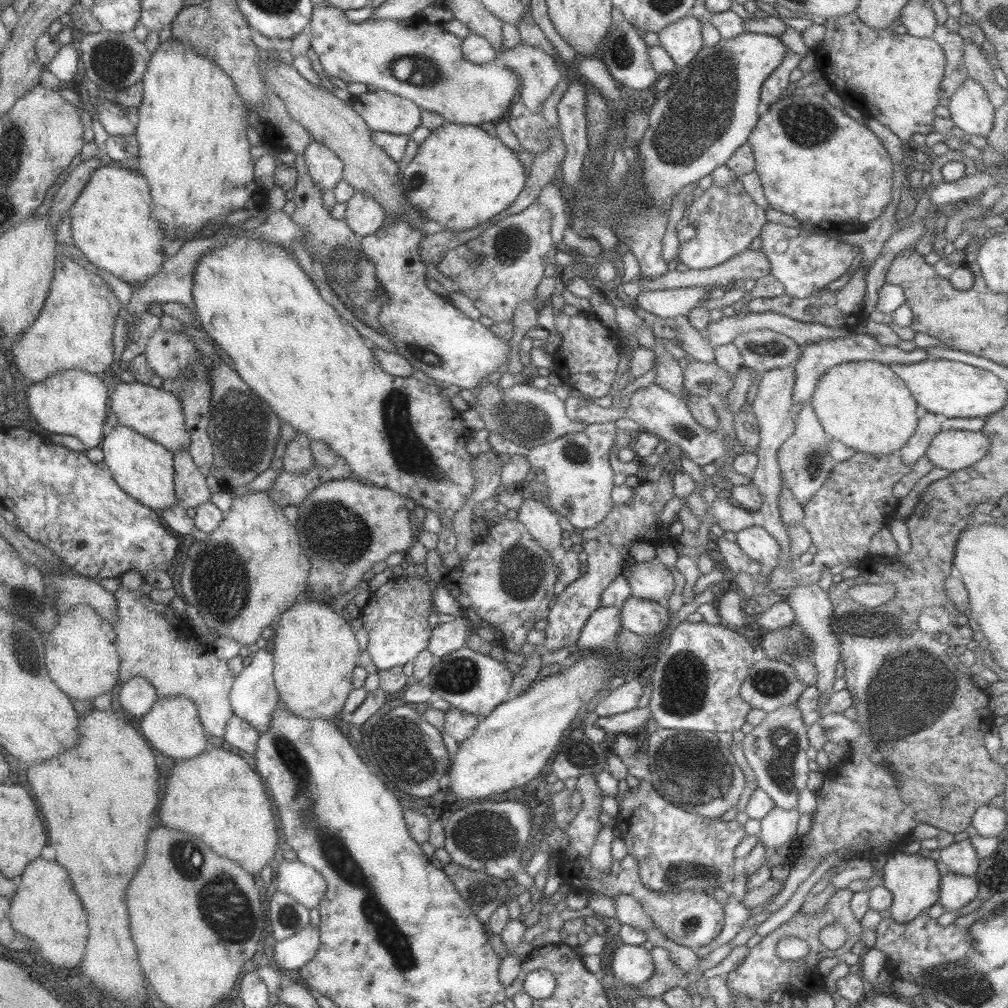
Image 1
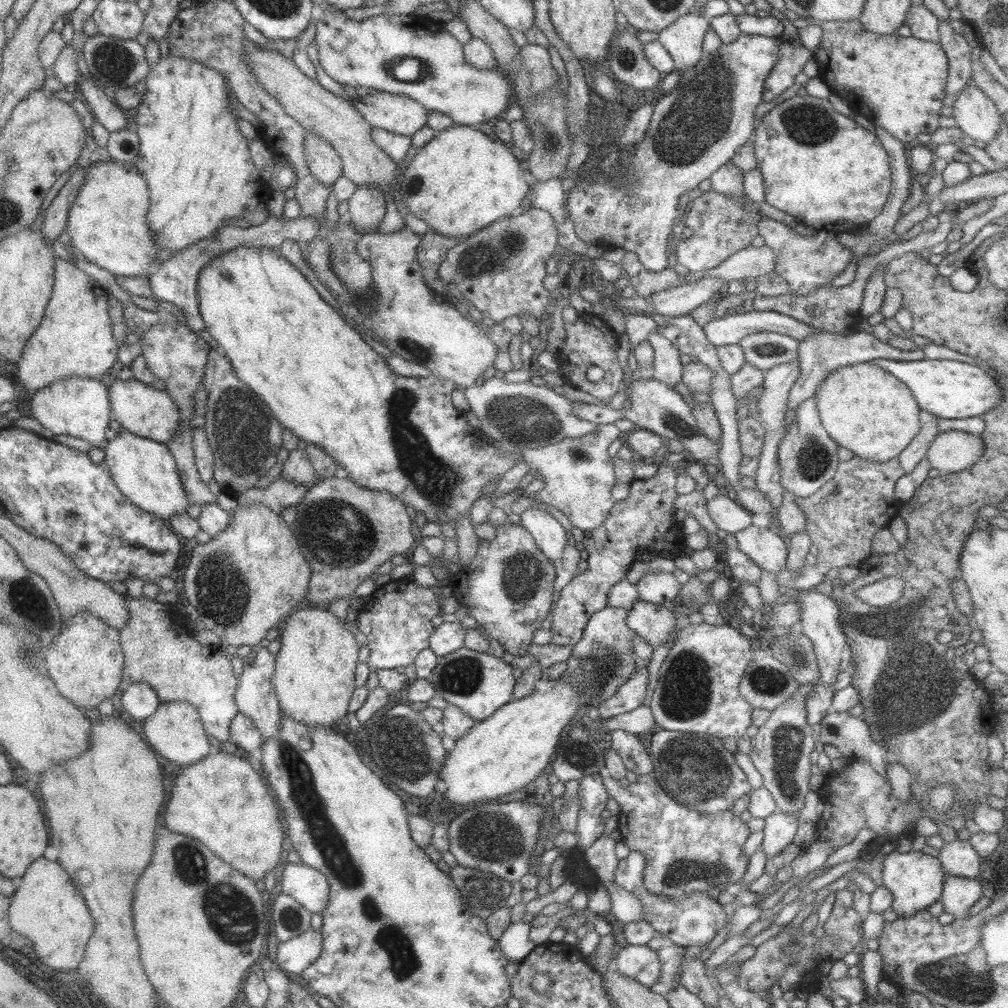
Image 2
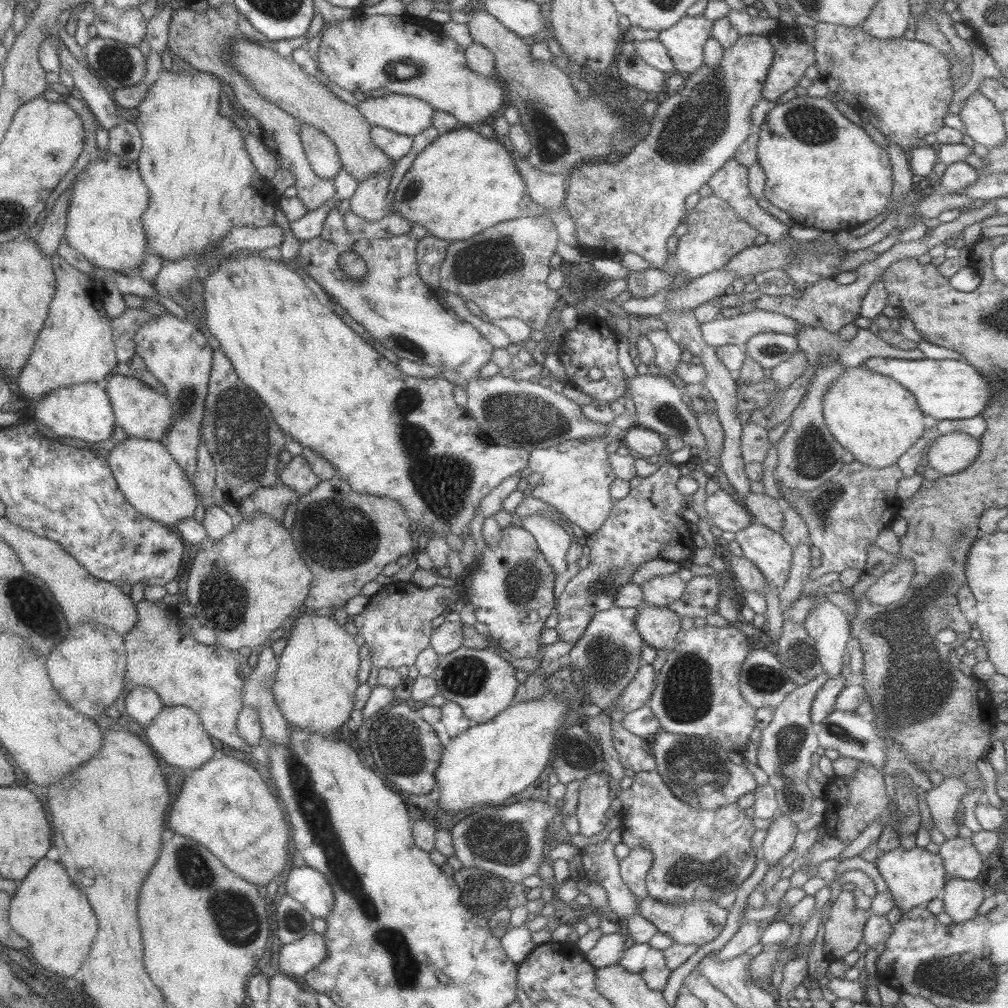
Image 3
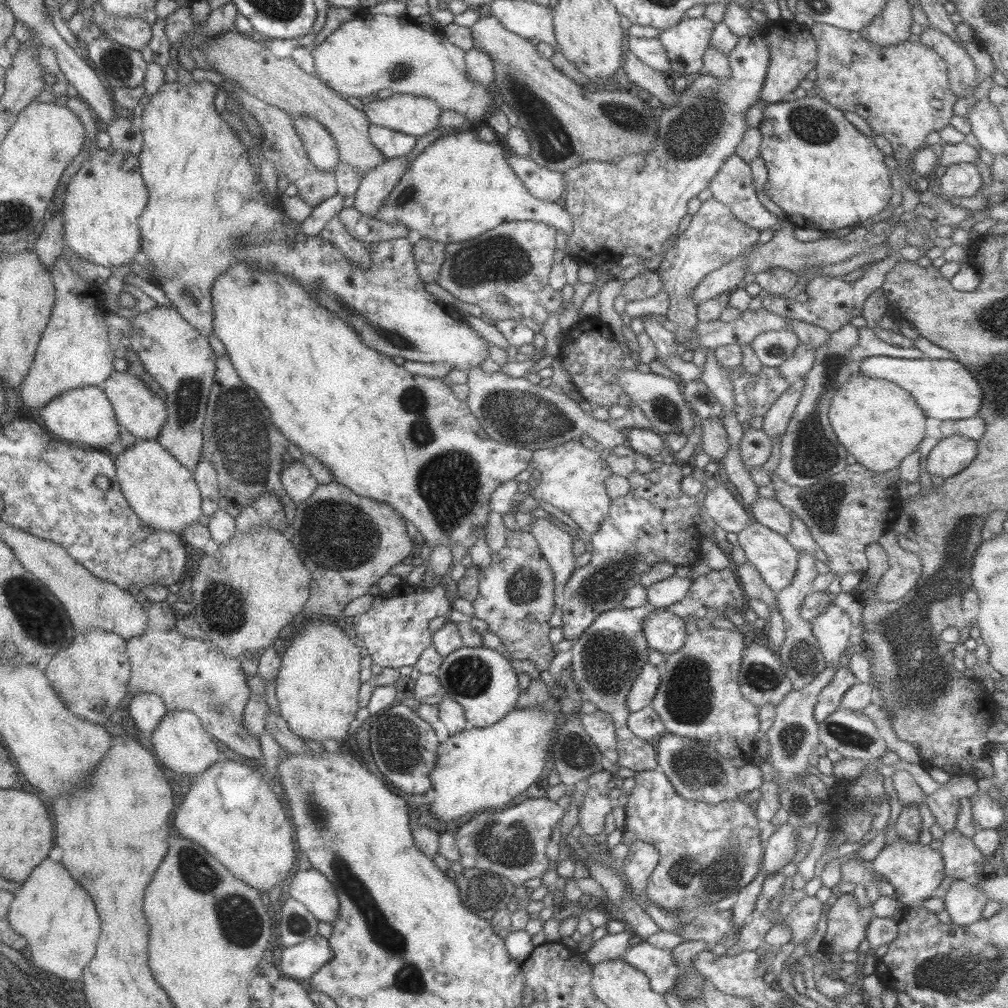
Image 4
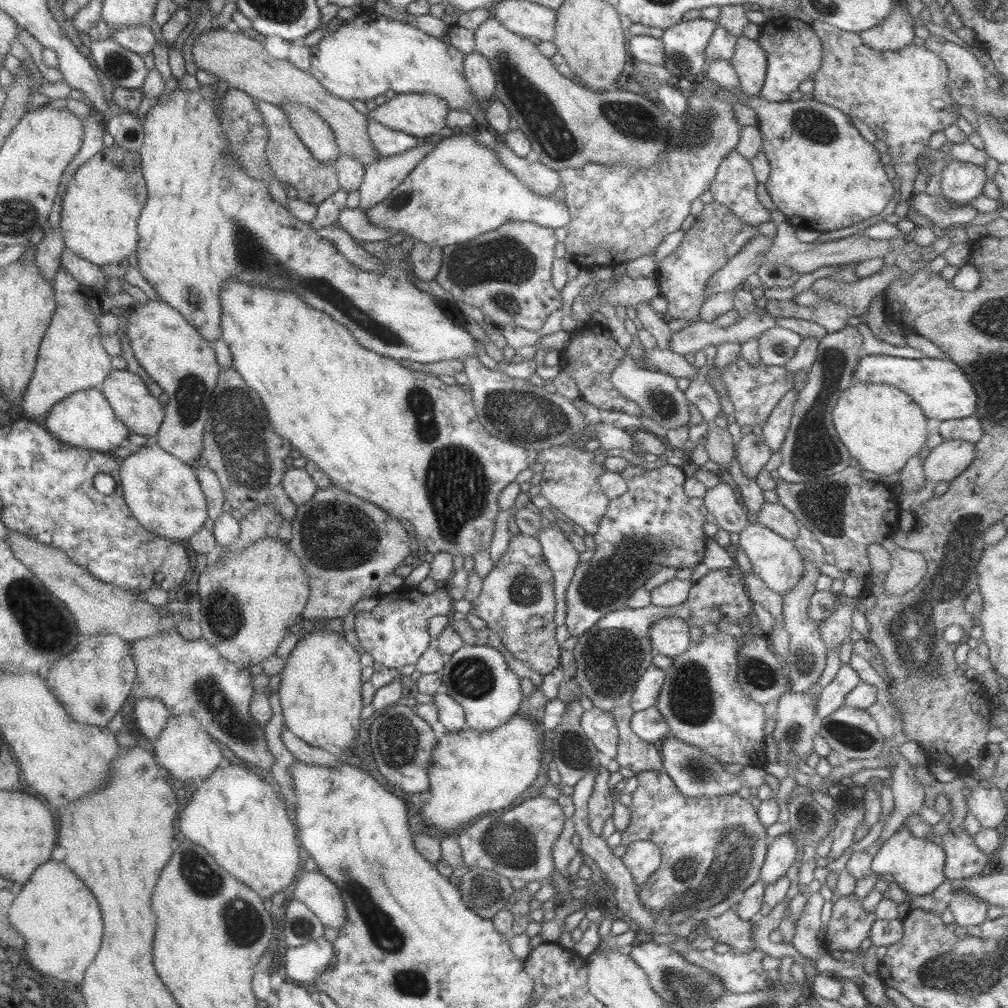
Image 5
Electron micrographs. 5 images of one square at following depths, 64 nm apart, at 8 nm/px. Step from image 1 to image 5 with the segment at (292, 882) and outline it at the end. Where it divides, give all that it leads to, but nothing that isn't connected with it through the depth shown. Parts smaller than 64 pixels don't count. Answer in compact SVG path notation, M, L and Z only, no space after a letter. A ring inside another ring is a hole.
M304 871L297 878L293 900L304 903L324 927L340 931L346 925L346 908L340 889L321 871Z

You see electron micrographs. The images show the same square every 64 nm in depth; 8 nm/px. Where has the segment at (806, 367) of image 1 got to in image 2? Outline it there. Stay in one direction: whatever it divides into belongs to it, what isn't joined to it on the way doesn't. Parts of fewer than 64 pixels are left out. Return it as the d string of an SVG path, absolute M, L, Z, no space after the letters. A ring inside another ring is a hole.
M814 331L803 338L797 348L800 372L798 378L790 389L787 410L796 410L802 401L815 394L818 386L826 376L843 366L852 366L862 362L871 362L874 359L886 359L891 361L919 361L925 359L924 351L918 348L914 351L904 351L894 348L886 341L877 339L872 333L865 331L850 335L837 335L826 331Z

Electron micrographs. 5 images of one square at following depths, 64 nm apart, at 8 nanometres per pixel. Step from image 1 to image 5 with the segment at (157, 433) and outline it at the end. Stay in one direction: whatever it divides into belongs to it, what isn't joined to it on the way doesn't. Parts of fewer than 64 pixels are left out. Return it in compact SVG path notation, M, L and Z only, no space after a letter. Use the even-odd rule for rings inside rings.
M113 368L101 382L99 389L113 408L116 418L123 422L131 433L154 439L164 420L165 409L162 403L150 394L149 388L140 376L126 369Z

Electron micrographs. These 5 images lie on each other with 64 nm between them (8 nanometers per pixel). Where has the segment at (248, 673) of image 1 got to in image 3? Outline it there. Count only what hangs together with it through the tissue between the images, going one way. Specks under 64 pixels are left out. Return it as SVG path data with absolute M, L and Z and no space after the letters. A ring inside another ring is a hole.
M271 647L259 649L256 668L250 676L244 675L242 700L245 707L258 710L263 738L273 744L288 747L291 746L289 724L282 717L271 691L278 665L279 660Z

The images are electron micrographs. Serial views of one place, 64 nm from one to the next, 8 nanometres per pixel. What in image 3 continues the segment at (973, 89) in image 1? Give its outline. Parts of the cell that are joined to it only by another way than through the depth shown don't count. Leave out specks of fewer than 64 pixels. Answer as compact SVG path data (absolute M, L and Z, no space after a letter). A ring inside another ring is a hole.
M978 91L962 101L958 116L965 124L964 134L986 148L1000 146L1007 140L1001 113Z

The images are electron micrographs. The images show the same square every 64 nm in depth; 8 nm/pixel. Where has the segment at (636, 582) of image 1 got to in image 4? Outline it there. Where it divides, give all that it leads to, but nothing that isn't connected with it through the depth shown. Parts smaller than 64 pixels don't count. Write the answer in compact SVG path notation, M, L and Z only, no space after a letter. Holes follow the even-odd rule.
M676 575L667 580L654 582L647 588L647 602L657 609L678 604L686 596L690 584L691 580L688 578L679 578Z

